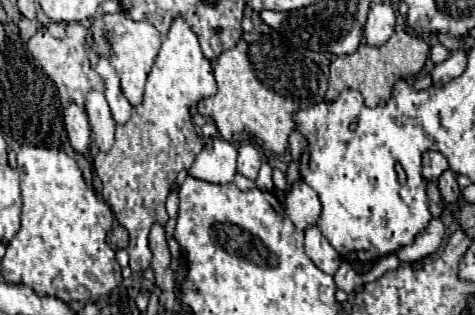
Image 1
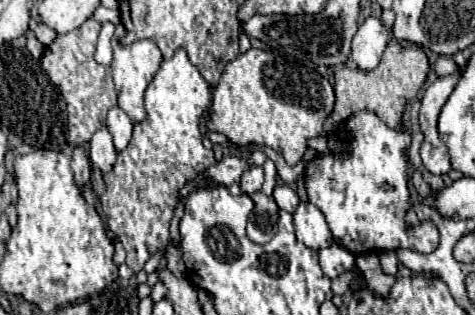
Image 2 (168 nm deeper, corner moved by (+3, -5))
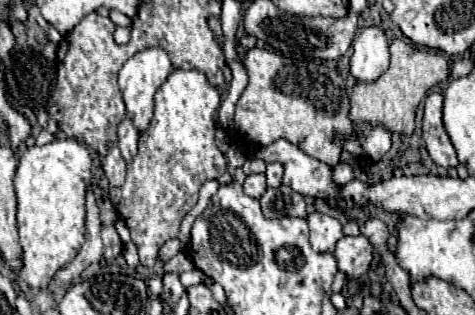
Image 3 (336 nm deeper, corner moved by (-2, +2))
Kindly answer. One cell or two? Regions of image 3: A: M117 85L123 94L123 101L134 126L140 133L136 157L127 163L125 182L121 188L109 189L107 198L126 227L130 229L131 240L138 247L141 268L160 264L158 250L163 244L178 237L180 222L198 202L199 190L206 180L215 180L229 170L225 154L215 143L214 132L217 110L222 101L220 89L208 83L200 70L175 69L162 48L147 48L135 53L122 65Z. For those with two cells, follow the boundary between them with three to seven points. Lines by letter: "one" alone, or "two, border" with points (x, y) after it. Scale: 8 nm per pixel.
A: two, border (175, 69), (157, 88), (153, 98), (154, 107), (151, 120), (148, 127), (140, 134)

